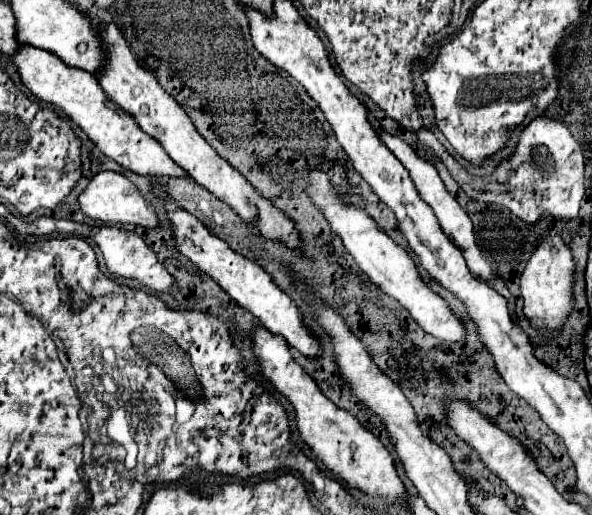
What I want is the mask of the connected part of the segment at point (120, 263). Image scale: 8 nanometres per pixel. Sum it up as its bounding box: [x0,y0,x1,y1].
[92,226,176,292]

